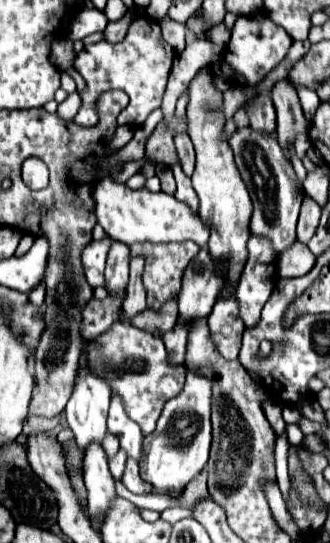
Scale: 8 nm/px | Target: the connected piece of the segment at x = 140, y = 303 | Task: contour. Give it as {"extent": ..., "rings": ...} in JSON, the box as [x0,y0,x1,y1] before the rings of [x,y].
{"extent":[122,257,148,323],"rings":[[[136,257],[130,261],[130,283],[128,283],[128,295],[126,295],[126,301],[122,305],[126,317],[122,319],[124,323],[144,311],[148,305],[146,305],[146,289],[142,285],[142,267],[144,267],[144,259],[142,257]]]}

